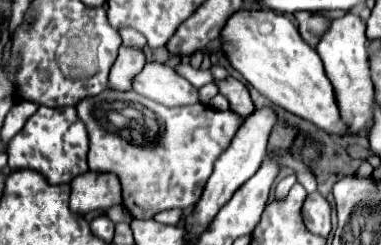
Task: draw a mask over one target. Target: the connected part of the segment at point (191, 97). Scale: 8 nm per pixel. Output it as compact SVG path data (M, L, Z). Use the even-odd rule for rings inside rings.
M147 63L133 79L133 91L165 107L185 107L199 103L197 89L175 69L161 63Z

